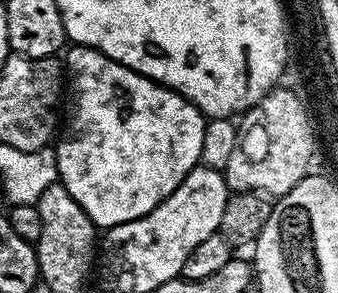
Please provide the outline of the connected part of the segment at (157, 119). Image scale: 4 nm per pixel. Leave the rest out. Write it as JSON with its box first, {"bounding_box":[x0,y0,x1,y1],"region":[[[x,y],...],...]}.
{"bounding_box":[55,45,206,229],"region":[[[73,45],[64,55],[67,99],[73,104],[69,107],[69,120],[66,123],[64,120],[63,130],[55,143],[58,180],[98,228],[108,229],[120,223],[135,221],[151,213],[151,209],[175,193],[187,173],[191,173],[191,169],[201,163],[206,116],[178,91],[172,91],[154,79],[119,65],[119,61],[107,57],[101,51]]]}

